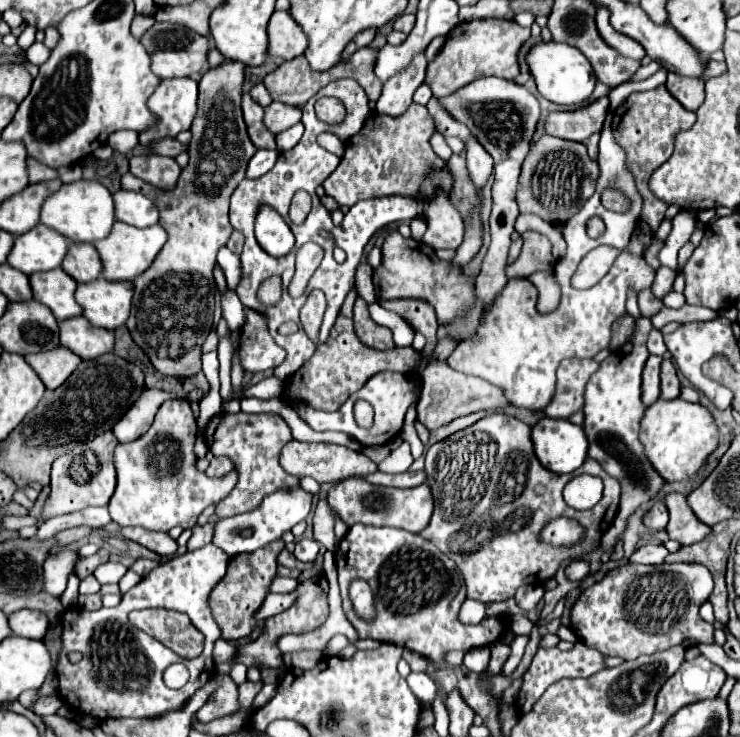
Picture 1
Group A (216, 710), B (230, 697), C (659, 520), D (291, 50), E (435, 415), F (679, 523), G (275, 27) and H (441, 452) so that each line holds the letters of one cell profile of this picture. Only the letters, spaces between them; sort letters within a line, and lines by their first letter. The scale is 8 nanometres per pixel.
A B
C
D G
E
F
H

